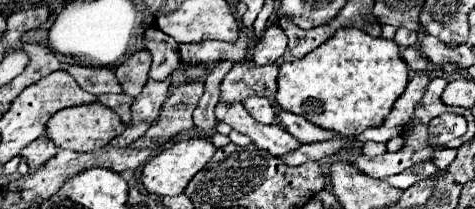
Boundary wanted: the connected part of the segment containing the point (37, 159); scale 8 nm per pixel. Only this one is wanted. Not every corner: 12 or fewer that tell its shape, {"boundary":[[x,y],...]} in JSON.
{"boundary":[[45,136],[21,150],[29,174],[39,170],[57,148]]}

